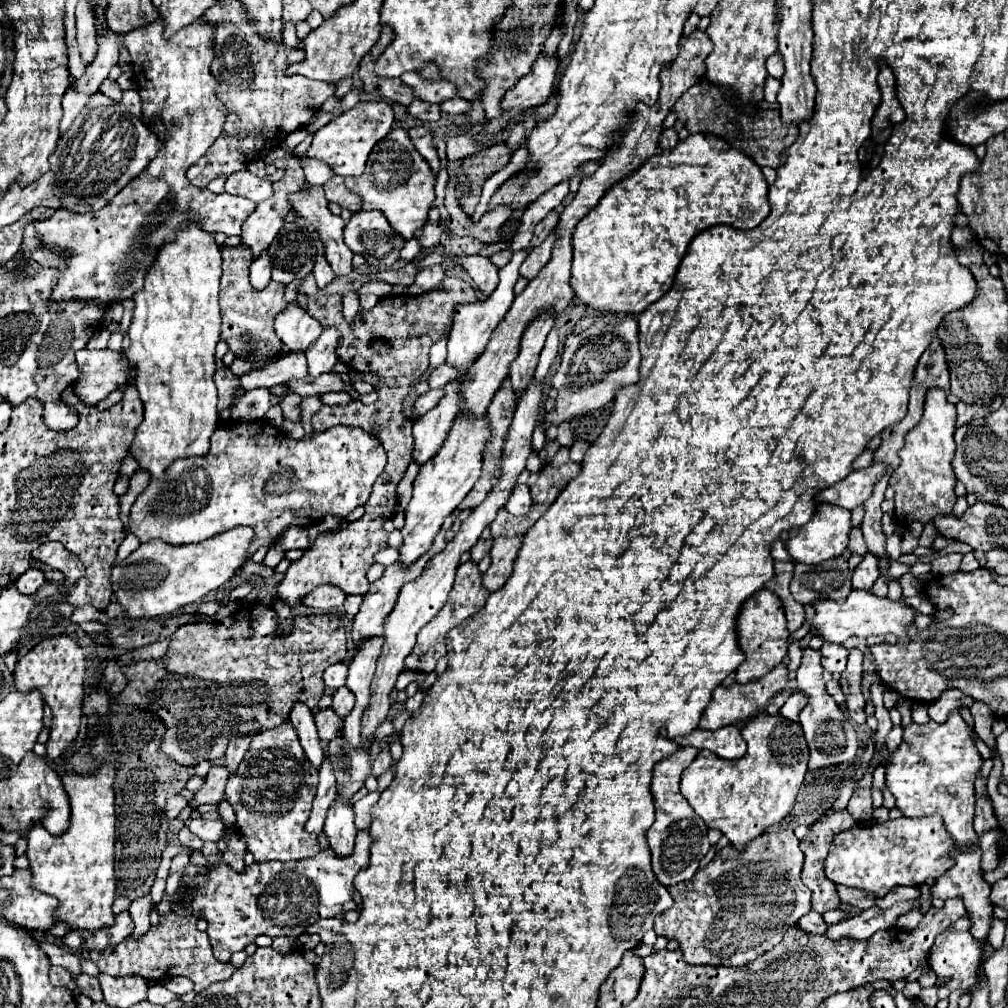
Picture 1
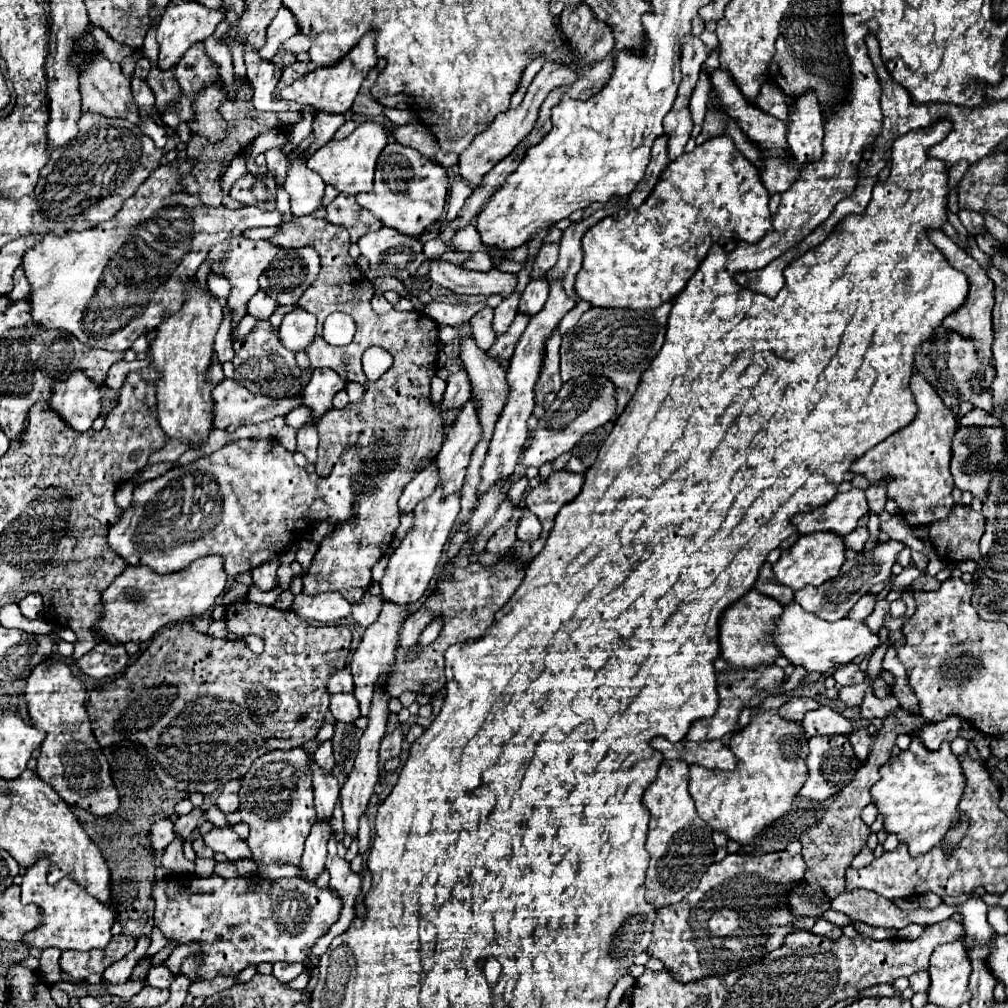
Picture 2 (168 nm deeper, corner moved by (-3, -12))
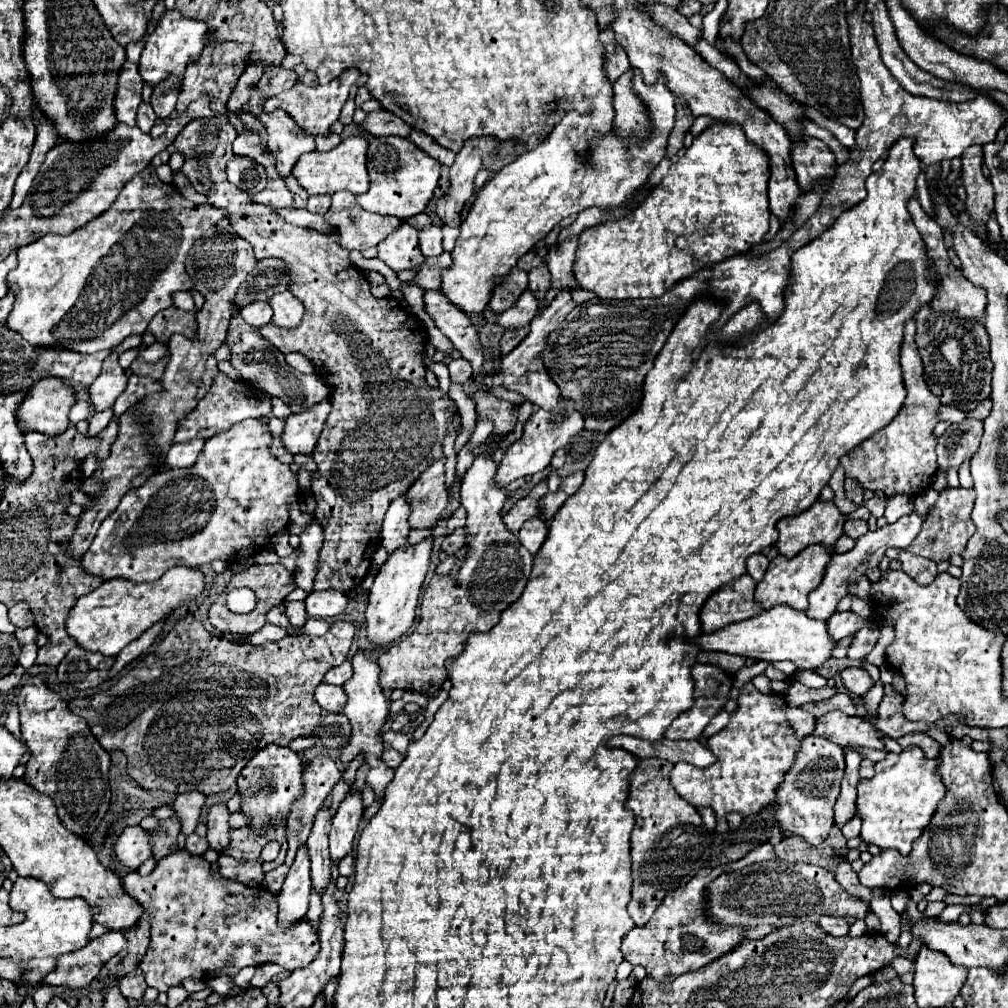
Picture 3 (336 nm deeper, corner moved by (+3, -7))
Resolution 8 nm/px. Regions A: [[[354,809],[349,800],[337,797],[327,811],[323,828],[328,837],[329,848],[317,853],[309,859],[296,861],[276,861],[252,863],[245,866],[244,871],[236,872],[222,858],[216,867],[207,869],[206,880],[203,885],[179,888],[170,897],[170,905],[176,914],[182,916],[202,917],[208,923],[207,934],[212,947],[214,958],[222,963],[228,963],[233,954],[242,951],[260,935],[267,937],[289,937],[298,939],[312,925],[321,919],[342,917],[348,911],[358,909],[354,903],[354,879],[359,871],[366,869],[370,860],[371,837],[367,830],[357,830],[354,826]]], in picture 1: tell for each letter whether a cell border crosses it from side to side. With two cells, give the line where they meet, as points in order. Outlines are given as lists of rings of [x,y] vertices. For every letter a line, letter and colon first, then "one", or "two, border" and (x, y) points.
A: two, border (357, 830), (351, 854), (339, 856), (329, 847)

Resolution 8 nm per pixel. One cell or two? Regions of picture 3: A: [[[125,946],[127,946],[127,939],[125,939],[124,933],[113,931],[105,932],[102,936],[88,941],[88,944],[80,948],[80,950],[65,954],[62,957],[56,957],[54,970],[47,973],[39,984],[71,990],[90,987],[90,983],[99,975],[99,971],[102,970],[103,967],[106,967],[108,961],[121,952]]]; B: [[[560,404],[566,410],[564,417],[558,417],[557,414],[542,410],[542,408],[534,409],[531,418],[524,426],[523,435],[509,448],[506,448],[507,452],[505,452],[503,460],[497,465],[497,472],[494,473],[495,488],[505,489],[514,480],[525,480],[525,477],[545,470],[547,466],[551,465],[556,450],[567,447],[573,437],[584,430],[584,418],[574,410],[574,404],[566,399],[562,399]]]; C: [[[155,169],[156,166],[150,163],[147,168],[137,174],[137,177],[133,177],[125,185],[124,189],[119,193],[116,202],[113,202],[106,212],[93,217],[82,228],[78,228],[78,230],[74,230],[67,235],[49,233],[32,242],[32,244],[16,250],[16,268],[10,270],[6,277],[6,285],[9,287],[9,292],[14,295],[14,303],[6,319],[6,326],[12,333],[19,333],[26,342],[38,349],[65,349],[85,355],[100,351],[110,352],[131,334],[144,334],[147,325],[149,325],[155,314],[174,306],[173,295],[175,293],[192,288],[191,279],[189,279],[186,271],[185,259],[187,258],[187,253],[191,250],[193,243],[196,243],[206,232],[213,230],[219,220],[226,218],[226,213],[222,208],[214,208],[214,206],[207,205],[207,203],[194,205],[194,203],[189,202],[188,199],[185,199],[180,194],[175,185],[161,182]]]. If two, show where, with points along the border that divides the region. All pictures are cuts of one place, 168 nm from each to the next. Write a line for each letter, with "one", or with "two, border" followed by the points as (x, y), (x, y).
A: one
B: one
C: one

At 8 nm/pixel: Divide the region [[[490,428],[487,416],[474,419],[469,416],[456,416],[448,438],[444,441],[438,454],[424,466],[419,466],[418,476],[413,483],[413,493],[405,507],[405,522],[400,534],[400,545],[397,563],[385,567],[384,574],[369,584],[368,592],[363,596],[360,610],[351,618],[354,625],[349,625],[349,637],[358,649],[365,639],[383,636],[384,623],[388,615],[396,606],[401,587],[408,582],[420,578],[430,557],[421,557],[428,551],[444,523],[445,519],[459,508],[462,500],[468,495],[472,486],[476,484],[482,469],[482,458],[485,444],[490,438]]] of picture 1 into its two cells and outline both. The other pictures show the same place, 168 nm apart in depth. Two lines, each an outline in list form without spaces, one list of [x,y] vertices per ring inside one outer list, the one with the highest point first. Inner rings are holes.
[[[456,416],[448,438],[444,441],[438,454],[424,466],[419,466],[418,476],[413,483],[413,493],[405,507],[405,522],[400,534],[399,562],[402,567],[408,568],[416,564],[416,560],[426,553],[433,544],[445,519],[459,508],[462,500],[468,495],[472,486],[476,484],[482,469],[482,458],[485,444],[490,438],[490,428],[487,416],[474,419],[469,416]]]
[[[420,557],[420,560],[416,560],[416,564],[410,565],[408,568],[402,567],[399,562],[393,563],[389,567],[385,567],[384,574],[377,581],[369,584],[368,592],[363,596],[360,610],[351,618],[354,625],[352,627],[351,624],[349,625],[349,637],[354,644],[354,650],[358,649],[365,639],[383,636],[384,623],[396,606],[401,587],[408,582],[419,579],[428,562],[430,562],[430,557]]]

